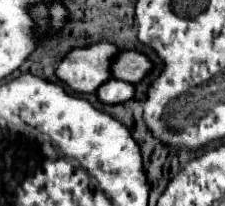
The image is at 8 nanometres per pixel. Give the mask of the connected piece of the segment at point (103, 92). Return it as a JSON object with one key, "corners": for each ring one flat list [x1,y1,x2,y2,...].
{"corners":[[110,79,106,85,102,85,102,89,98,89,98,99,108,105,124,103,130,101,132,97,134,97,134,85,118,79]]}

